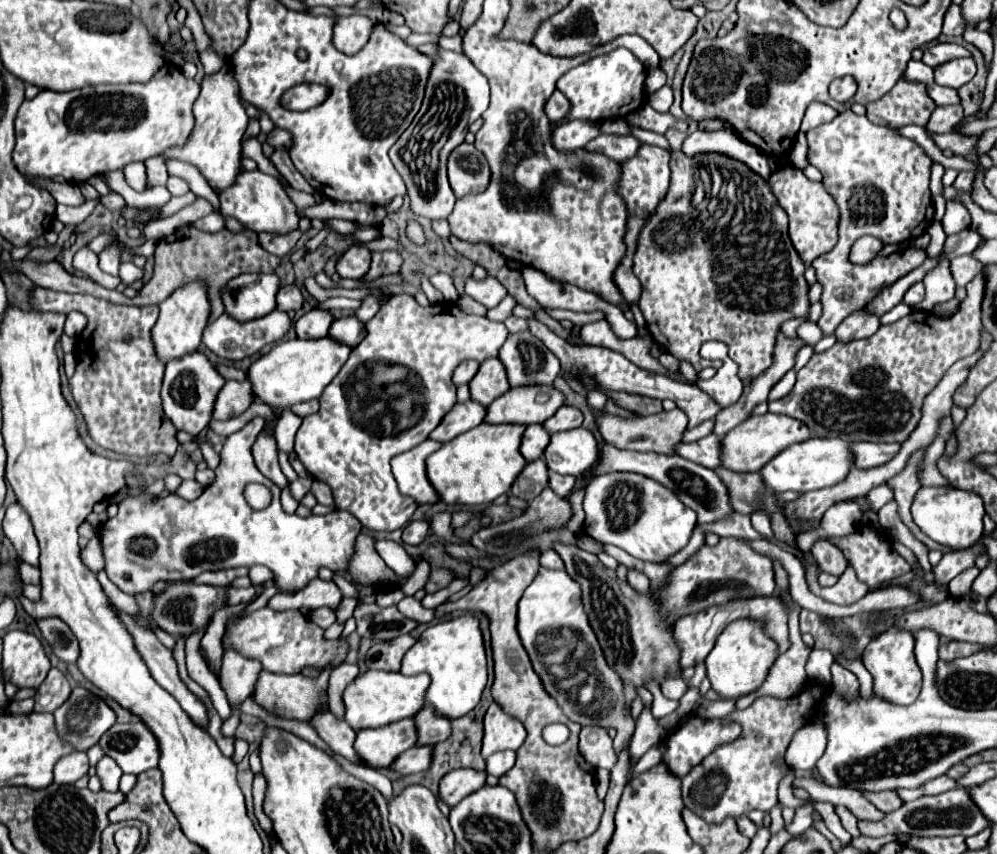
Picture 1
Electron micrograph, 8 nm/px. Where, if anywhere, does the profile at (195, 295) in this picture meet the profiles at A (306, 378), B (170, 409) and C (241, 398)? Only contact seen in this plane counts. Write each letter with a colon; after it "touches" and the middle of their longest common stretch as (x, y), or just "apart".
A: apart
B: touches (181, 356)
C: apart

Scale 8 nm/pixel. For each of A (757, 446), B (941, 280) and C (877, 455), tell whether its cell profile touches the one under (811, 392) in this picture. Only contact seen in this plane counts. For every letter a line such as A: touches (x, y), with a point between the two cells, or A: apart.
A: touches (795, 418)
B: touches (924, 310)
C: touches (877, 442)

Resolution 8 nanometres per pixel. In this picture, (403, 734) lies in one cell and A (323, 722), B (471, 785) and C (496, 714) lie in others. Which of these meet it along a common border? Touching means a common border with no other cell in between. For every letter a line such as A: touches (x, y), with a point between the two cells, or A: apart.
A: touches (356, 750)
B: apart
C: apart

